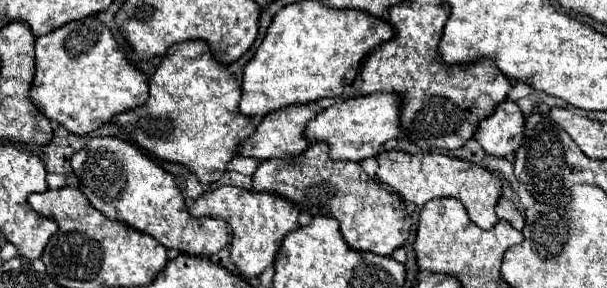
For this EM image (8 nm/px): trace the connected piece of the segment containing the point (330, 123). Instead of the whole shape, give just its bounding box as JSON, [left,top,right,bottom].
[305,93,401,161]

